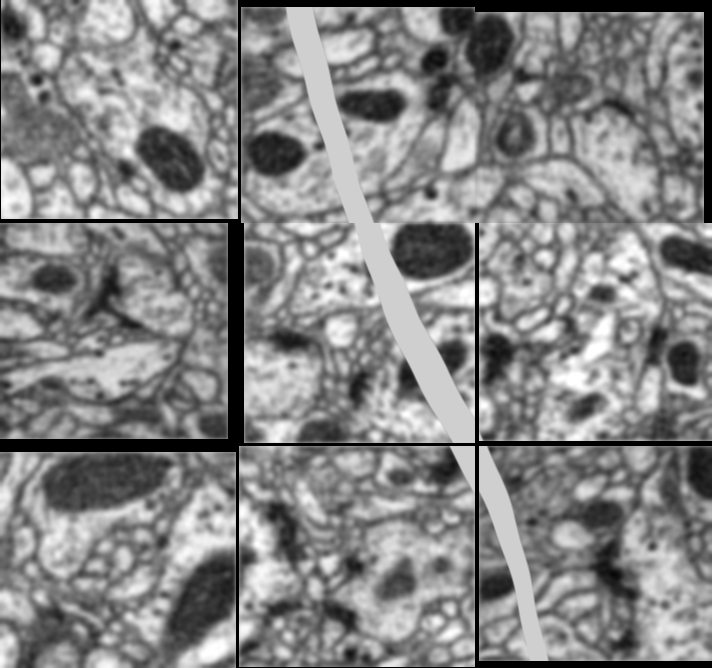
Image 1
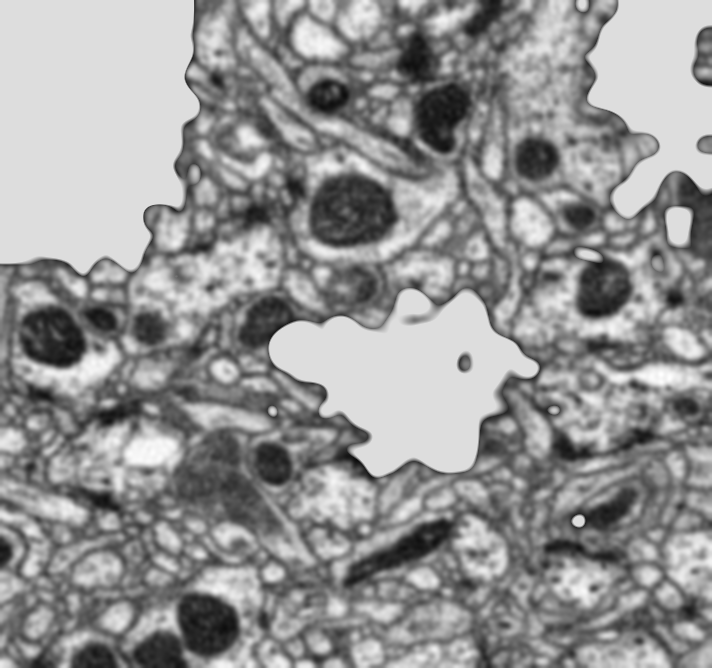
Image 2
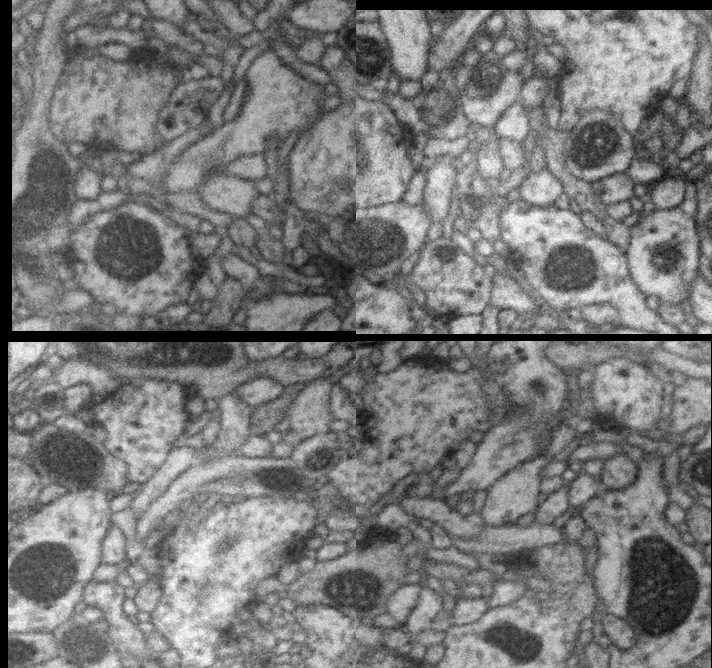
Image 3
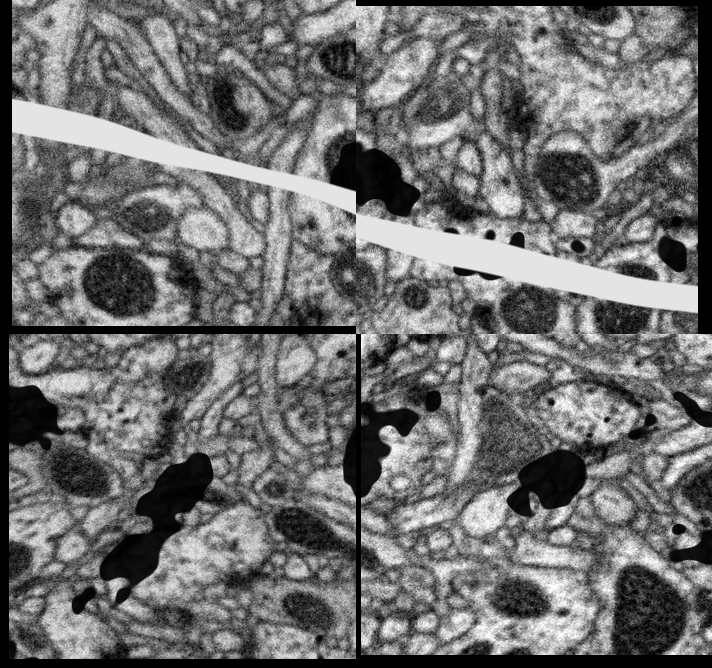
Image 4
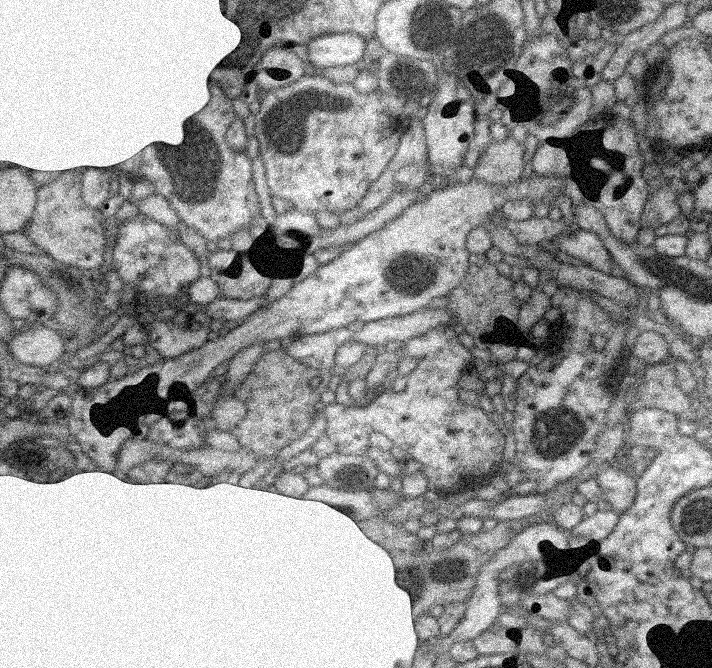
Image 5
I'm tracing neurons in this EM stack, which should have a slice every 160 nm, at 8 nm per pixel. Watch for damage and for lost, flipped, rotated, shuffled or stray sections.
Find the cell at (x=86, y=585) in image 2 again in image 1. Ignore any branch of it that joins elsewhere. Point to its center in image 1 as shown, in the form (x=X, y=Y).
(x=639, y=455)

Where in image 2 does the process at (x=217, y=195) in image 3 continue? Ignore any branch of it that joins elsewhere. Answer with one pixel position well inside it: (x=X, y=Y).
(x=531, y=225)

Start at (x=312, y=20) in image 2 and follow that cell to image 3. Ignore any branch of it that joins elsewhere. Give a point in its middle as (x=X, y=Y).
(x=324, y=13)

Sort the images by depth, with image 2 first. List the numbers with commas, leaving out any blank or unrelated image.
2, 4, 3, 5, 1

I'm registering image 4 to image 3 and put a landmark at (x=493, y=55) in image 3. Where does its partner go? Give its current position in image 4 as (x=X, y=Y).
(x=463, y=77)

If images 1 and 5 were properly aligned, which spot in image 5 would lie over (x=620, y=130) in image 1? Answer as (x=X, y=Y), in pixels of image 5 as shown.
(x=618, y=136)

